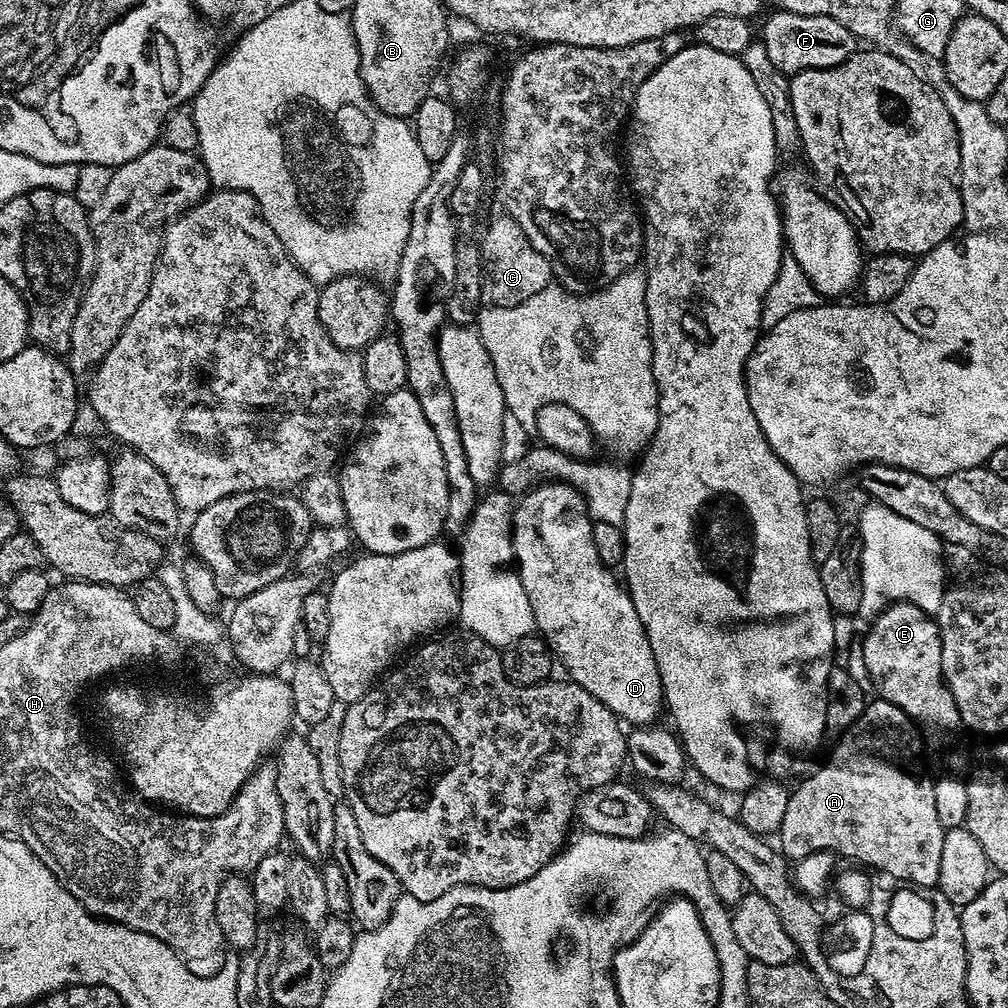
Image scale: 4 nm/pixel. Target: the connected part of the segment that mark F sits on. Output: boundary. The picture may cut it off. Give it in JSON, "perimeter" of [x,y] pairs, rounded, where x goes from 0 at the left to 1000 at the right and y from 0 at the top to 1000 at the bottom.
{"perimeter":[[[777,10],[767,11],[767,16],[758,24],[758,36],[756,43],[760,46],[760,54],[764,54],[764,62],[773,71],[789,73],[798,71],[802,67],[822,67],[839,62],[851,50],[851,37],[835,22],[827,22],[822,16],[801,16],[800,14],[788,14]]]}

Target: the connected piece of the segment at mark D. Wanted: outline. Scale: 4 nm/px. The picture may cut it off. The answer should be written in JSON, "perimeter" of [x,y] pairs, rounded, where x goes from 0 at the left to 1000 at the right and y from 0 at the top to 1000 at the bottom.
{"perimeter":[[[536,478],[524,485],[515,493],[508,509],[508,550],[510,553],[510,563],[516,568],[516,576],[522,585],[522,593],[526,593],[526,605],[532,614],[532,623],[535,630],[539,631],[544,639],[544,644],[548,646],[549,652],[553,656],[560,658],[560,663],[564,667],[566,678],[580,683],[593,696],[597,696],[616,715],[627,720],[643,720],[654,706],[657,706],[659,698],[659,686],[657,677],[653,669],[653,661],[649,657],[649,645],[645,645],[645,633],[641,633],[641,625],[637,621],[637,613],[633,613],[633,605],[629,605],[629,597],[623,592],[623,584],[614,574],[609,572],[608,564],[602,563],[593,554],[593,546],[589,546],[589,534],[587,533],[588,515],[583,511],[581,498],[575,492],[572,484],[567,484],[564,480],[555,478]]]}

